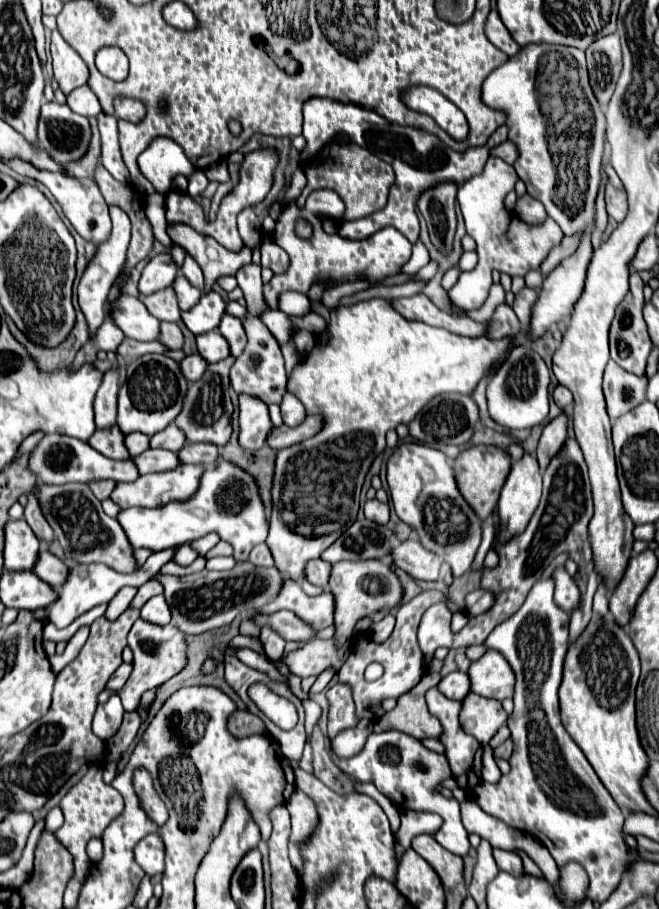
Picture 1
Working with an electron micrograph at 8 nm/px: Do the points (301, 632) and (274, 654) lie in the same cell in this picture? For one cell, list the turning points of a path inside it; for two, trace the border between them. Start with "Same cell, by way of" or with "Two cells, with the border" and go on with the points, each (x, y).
Two cells, with the border (260, 627), (262, 627), (263, 625), (270, 625), (272, 629), (276, 631), (284, 641), (286, 641), (286, 643)

